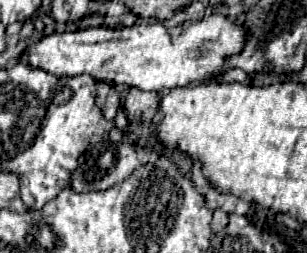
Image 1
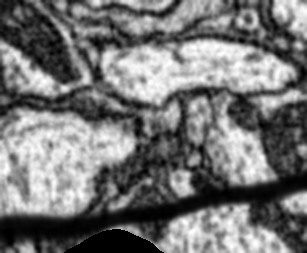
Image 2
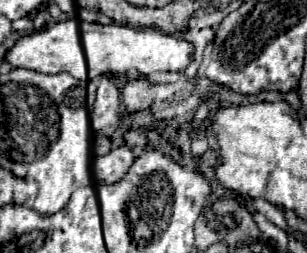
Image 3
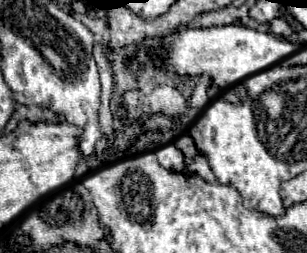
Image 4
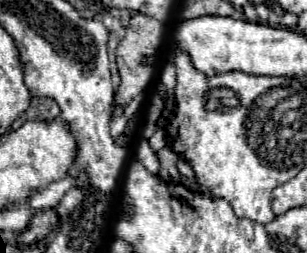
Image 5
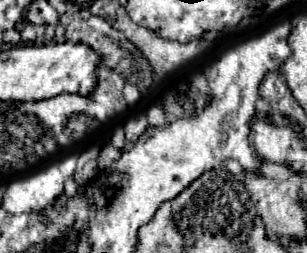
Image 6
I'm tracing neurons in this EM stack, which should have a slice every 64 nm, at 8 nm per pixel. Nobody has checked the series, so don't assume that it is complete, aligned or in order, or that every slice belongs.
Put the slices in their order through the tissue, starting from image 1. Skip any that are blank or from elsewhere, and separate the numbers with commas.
1, 2, 3, 4, 5, 6

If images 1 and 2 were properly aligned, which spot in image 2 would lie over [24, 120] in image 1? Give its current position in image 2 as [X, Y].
[287, 143]

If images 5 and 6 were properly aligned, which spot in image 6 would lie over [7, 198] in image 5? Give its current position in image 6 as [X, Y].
[306, 181]

